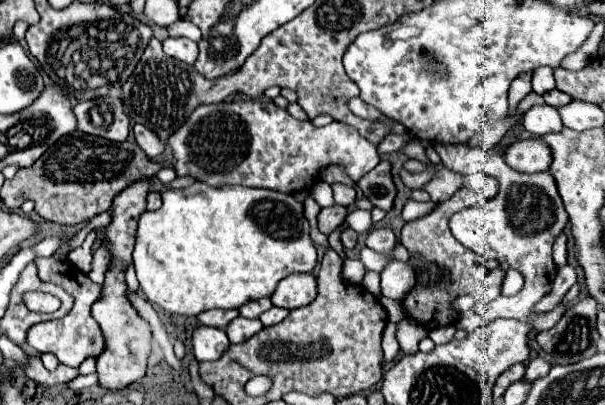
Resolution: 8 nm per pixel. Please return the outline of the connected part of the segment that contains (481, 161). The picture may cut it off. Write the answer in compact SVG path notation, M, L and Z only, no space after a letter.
M436 144L434 148L448 170L462 175L484 172L500 182L500 190L492 200L486 200L474 208L466 208L452 216L450 226L454 238L482 258L494 258L500 264L516 268L524 274L526 280L524 288L518 294L498 296L492 302L480 302L472 310L462 312L462 316L456 320L456 328L476 332L478 328L496 318L532 320L534 304L544 298L552 288L552 280L556 274L556 266L552 262L552 244L568 222L568 214L562 206L562 198L558 194L554 178L550 176L550 172L520 174L516 170L510 170L502 154L494 148L482 150L470 148L468 144Z

